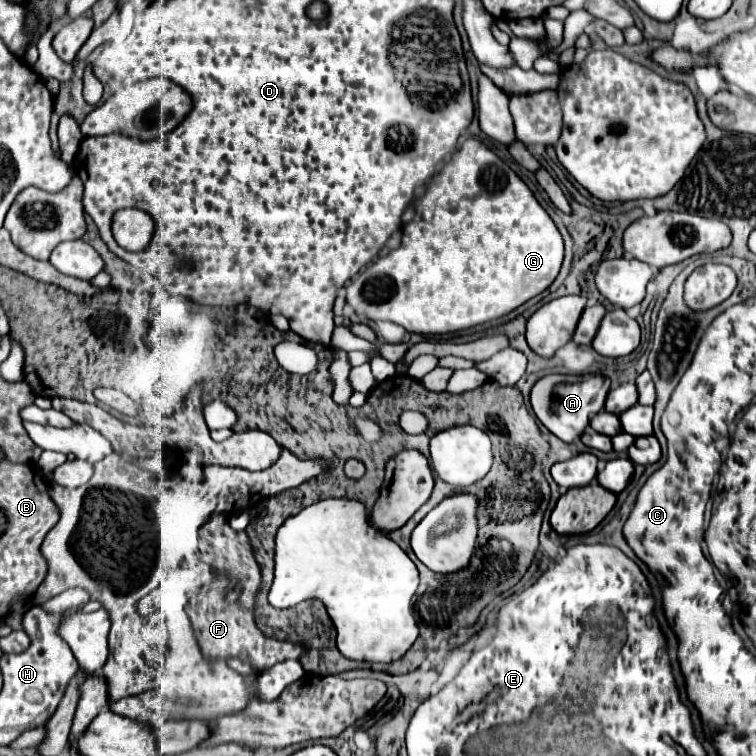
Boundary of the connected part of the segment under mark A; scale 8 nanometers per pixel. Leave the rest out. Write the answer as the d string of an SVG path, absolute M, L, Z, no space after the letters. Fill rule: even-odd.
M548 374L540 378L532 392L530 404L538 420L562 442L572 442L582 436L590 418L604 408L604 400L610 390L610 378L602 374L586 374L586 376L564 376L564 374Z

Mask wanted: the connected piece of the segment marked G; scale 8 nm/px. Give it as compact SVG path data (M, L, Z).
M468 138L458 152L452 156L452 160L442 168L440 174L436 174L426 190L426 194L416 200L416 208L414 208L416 216L402 228L402 240L400 246L390 250L386 256L378 258L366 272L362 272L358 278L352 280L352 284L346 288L346 302L354 308L356 314L366 316L368 320L388 320L388 322L396 322L400 326L404 326L408 332L418 332L418 334L446 334L446 332L458 332L458 330L466 330L490 320L496 320L508 312L512 312L514 308L518 308L520 304L524 304L526 300L538 296L540 292L544 292L558 276L560 268L562 268L562 260L564 260L564 240L562 234L558 232L556 224L552 222L552 218L548 216L548 212L538 204L538 200L534 198L534 194L530 192L530 188L518 178L518 174L508 168L492 150L488 150L482 142Z

